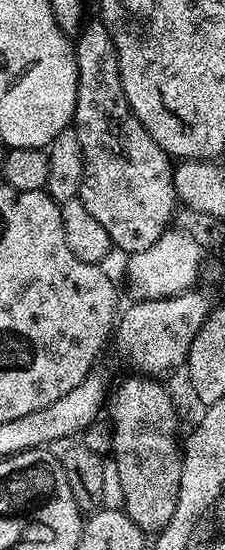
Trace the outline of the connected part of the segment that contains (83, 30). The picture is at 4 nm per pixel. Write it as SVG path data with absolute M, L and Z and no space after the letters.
M88 20L80 28L74 44L78 65L78 93L73 130L83 155L81 189L77 197L85 205L85 209L104 226L112 244L118 250L120 248L127 255L143 252L168 230L174 218L178 199L172 181L173 165L167 152L153 141L153 137L141 125L125 97L116 47L102 20Z

